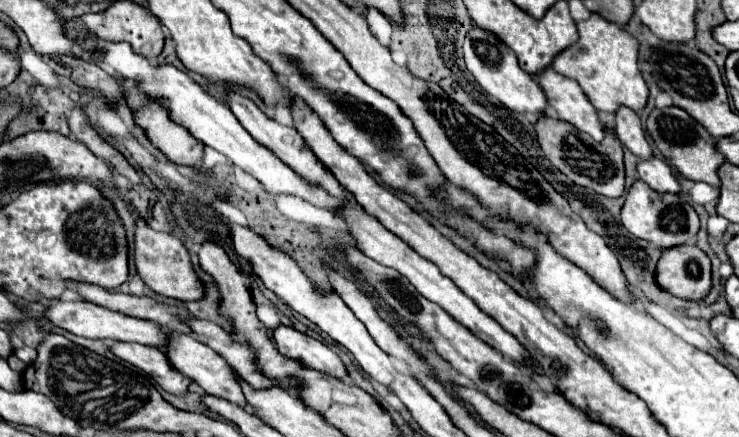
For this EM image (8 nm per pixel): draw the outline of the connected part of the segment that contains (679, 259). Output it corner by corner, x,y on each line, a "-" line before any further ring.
698,246
670,248
660,258
656,280
676,298
704,300
712,288
710,258

